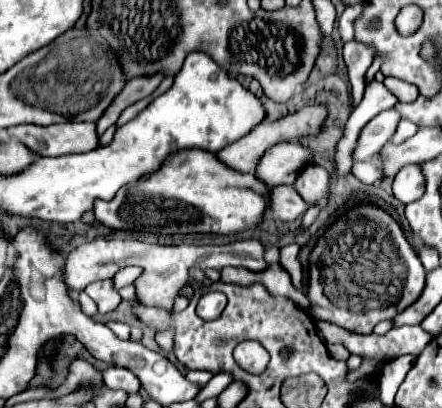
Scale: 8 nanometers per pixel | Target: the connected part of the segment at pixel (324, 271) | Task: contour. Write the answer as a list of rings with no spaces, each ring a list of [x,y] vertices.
[[[356,205],[348,215],[340,217],[338,223],[330,225],[326,233],[318,239],[312,255],[310,255],[310,281],[308,281],[308,299],[312,305],[312,313],[316,321],[330,321],[348,331],[368,335],[374,325],[394,315],[402,313],[408,305],[422,295],[426,287],[426,271],[406,241],[400,225],[380,207],[376,205]]]

